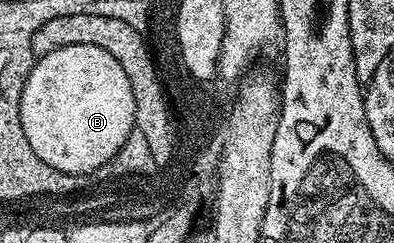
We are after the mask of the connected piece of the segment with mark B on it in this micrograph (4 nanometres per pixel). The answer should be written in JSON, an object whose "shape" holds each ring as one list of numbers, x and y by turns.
{"shape":[[71,44,68,48,56,48,41,55,35,61,32,72,26,77,22,99,18,101,20,124,24,124,24,136,32,144,32,152,65,174,90,174,111,161,135,129,132,84,124,76,124,68,104,48,92,44]]}

